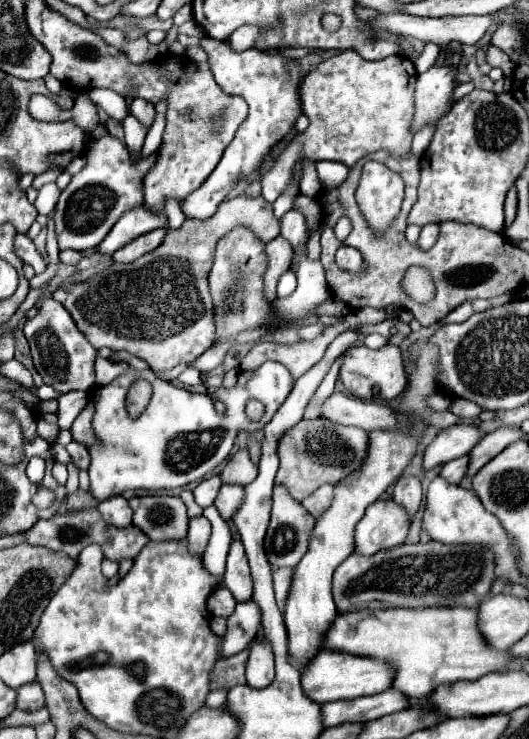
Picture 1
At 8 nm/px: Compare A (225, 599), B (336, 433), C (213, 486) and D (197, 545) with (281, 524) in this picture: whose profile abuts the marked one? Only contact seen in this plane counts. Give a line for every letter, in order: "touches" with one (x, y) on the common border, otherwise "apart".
A: apart
B: touches (289, 491)
C: apart
D: apart

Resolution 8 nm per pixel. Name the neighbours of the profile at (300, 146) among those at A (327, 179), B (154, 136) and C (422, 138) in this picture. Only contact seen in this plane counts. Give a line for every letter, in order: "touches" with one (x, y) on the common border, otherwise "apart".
A: touches (334, 161)
B: apart
C: touches (411, 144)

